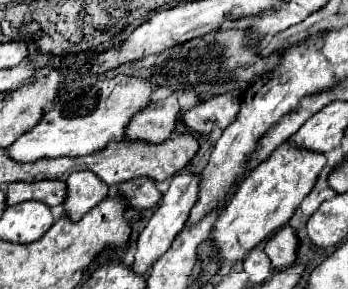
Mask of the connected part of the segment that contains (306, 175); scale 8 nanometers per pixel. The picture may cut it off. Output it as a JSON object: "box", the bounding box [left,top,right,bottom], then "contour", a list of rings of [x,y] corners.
{"box":[213,139,327,265],"contour":[[[287,139],[273,151],[273,155],[265,159],[265,163],[251,169],[251,173],[247,173],[247,177],[237,185],[237,191],[215,221],[213,239],[223,263],[233,265],[237,259],[243,259],[253,247],[285,225],[293,217],[299,203],[311,193],[325,165],[327,157],[323,153],[299,149],[291,139]]]}

